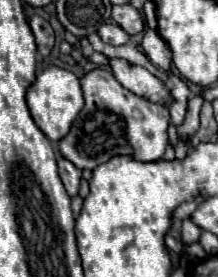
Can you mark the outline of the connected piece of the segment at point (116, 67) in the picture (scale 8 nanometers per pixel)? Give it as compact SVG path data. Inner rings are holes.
M122 58L110 60L110 66L112 66L112 72L114 72L116 80L124 88L134 92L136 96L140 96L144 100L150 100L150 102L156 102L156 104L160 104L160 102L164 104L168 100L170 94L168 94L168 88L164 86L164 82L158 80L146 68L132 66L126 60L122 60Z

